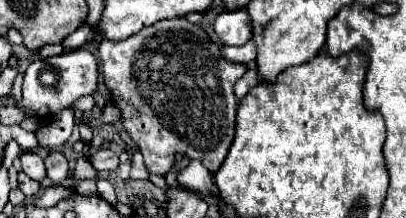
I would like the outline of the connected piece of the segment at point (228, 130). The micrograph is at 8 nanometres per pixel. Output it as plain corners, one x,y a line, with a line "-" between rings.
185,18
157,22
127,40
101,40
97,56
113,104
123,112
123,128
145,156
145,166
149,172
165,176
171,170
177,152
201,160
211,172
221,166
235,134
237,100
233,86
245,74
245,64
231,64
223,60
219,56
219,44
213,42
199,24
191,24

